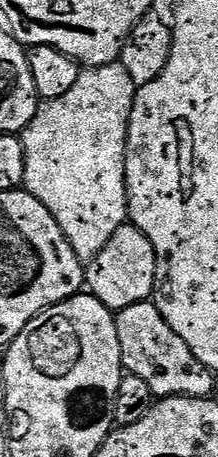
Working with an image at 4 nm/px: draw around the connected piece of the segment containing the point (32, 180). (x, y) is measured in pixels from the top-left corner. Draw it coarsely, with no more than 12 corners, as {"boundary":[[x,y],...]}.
{"boundary":[[85,68],[22,134],[28,190],[85,263],[129,220],[137,86]]}

